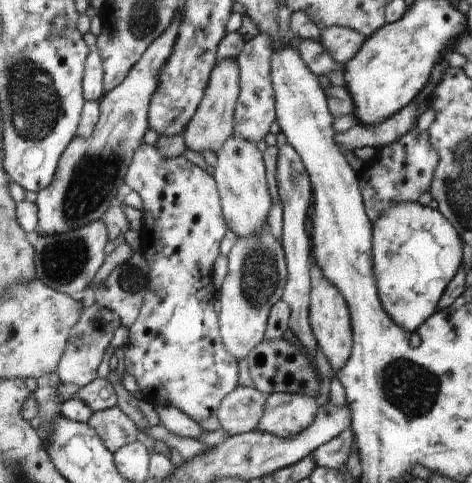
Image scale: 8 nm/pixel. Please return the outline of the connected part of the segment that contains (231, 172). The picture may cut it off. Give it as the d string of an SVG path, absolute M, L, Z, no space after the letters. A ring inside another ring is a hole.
M232 136L228 138L223 148L216 152L216 166L213 169L215 181L219 182L220 194L222 195L224 218L227 218L232 232L236 236L250 236L250 234L256 234L256 232L263 230L266 226L268 212L272 208L272 198L268 194L268 178L266 178L266 168L264 168L264 160L262 160L259 147L248 139Z

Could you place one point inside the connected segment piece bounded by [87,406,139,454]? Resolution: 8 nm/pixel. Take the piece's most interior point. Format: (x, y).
(115, 428)

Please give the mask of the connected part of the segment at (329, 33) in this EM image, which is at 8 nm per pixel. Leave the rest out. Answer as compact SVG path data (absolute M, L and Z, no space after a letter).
M326 26L320 29L320 42L337 63L345 65L359 53L367 38L355 30L341 26Z

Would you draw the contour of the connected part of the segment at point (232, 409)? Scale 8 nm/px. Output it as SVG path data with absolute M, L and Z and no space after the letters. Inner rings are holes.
M238 386L220 403L214 418L220 422L220 430L235 435L254 431L262 418L267 395L255 387Z

